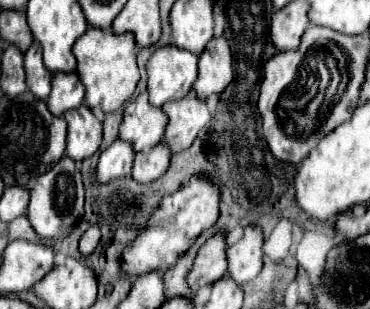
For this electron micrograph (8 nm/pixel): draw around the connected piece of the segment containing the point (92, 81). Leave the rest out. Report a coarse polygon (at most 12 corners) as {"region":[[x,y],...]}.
{"region":[[132,33],[74,43],[86,107],[114,113],[140,79]]}

